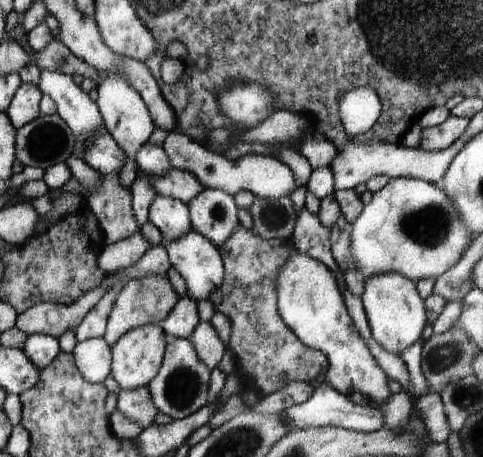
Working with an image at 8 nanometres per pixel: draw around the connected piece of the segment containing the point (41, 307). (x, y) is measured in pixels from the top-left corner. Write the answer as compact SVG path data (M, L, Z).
M104 280L100 286L85 294L79 302L72 306L64 306L56 303L34 304L26 313L18 316L16 328L24 334L33 335L40 333L57 339L65 330L71 329L73 332L83 321L83 318L107 292Z

